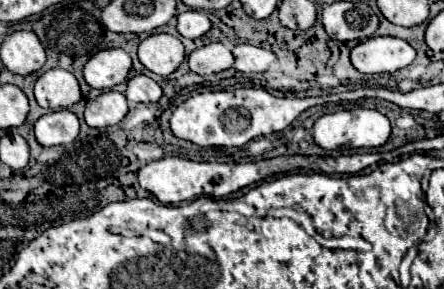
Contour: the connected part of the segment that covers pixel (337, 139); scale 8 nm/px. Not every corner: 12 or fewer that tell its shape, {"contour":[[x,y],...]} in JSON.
{"contour":[[375,109],[321,115],[311,129],[323,149],[387,143],[389,119]]}

